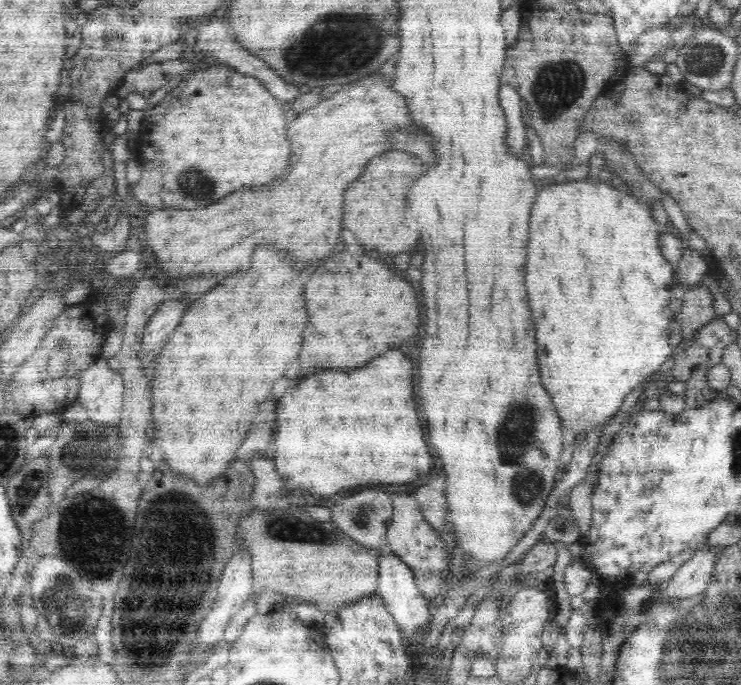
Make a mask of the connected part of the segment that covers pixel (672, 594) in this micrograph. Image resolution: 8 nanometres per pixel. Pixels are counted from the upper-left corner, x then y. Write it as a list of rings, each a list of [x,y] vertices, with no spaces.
[[[708,545],[696,551],[672,576],[668,588],[659,594],[660,600],[688,598],[707,590],[722,550],[719,546]]]

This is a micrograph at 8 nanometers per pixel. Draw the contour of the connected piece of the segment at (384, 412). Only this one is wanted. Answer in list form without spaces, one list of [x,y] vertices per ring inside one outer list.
[[[388,350],[364,368],[350,372],[318,372],[288,388],[276,408],[278,430],[272,447],[276,471],[312,494],[332,494],[358,482],[406,482],[428,474],[434,456],[424,442],[424,430],[414,404],[412,366],[410,358],[400,350]]]

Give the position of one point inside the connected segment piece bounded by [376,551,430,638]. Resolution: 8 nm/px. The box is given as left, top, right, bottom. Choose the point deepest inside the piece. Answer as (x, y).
(397, 586)

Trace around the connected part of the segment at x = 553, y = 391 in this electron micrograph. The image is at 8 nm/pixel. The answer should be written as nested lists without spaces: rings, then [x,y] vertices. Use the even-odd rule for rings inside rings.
[[[590,178],[588,180],[566,181],[558,184],[548,181],[540,184],[538,189],[539,191],[535,198],[536,202],[534,202],[534,208],[532,208],[532,214],[530,214],[530,246],[528,246],[526,288],[528,288],[532,316],[534,316],[534,322],[536,322],[536,338],[538,338],[538,350],[540,350],[538,358],[540,358],[540,374],[542,374],[544,388],[548,390],[550,399],[554,401],[554,409],[556,409],[556,413],[560,417],[562,430],[565,427],[570,427],[576,436],[599,426],[604,428],[620,408],[624,397],[631,390],[640,386],[643,380],[648,380],[648,376],[656,373],[661,364],[664,364],[672,356],[674,347],[670,345],[670,338],[672,338],[672,334],[680,334],[680,332],[676,332],[676,328],[680,328],[680,313],[684,302],[682,297],[688,287],[680,286],[674,281],[675,266],[660,251],[660,228],[654,221],[650,206],[643,204],[638,198],[630,196],[630,192],[624,194],[622,190],[618,190],[610,184],[604,184],[602,180],[590,180]],[[584,260],[586,262],[588,260],[596,260],[600,264],[606,262],[610,266],[584,270]]]

